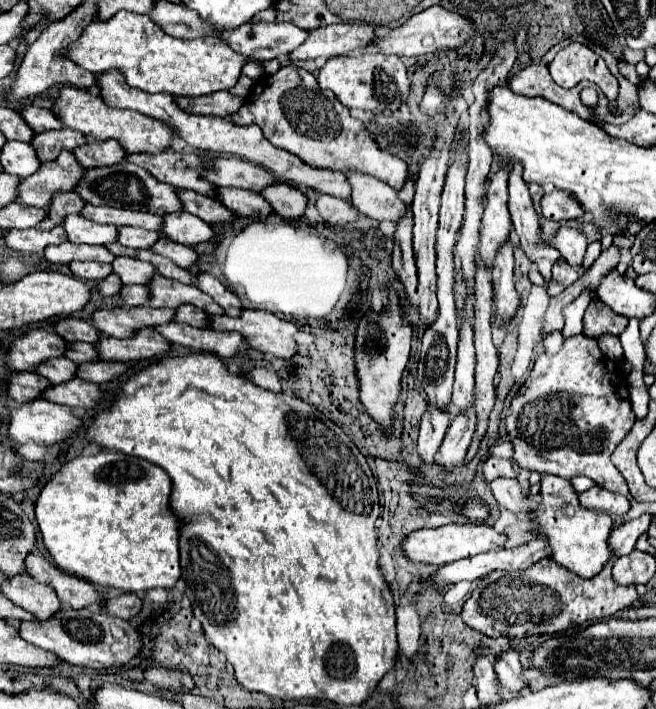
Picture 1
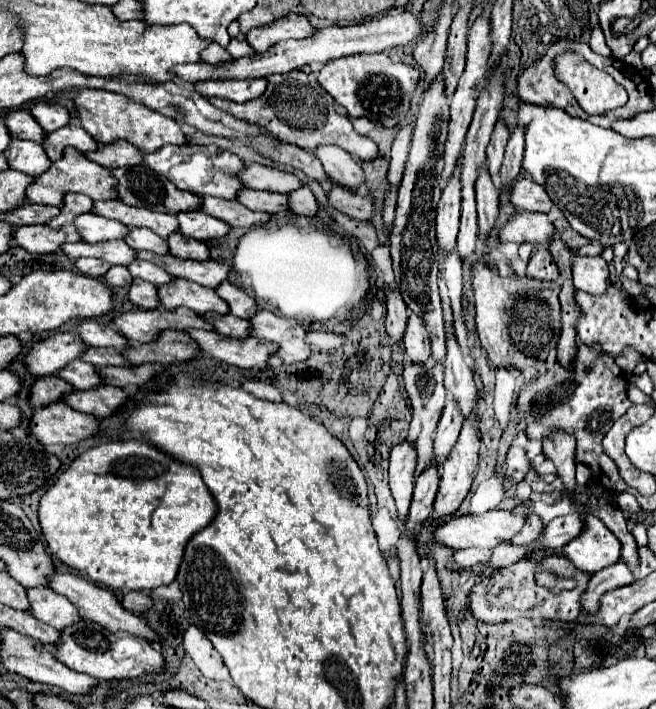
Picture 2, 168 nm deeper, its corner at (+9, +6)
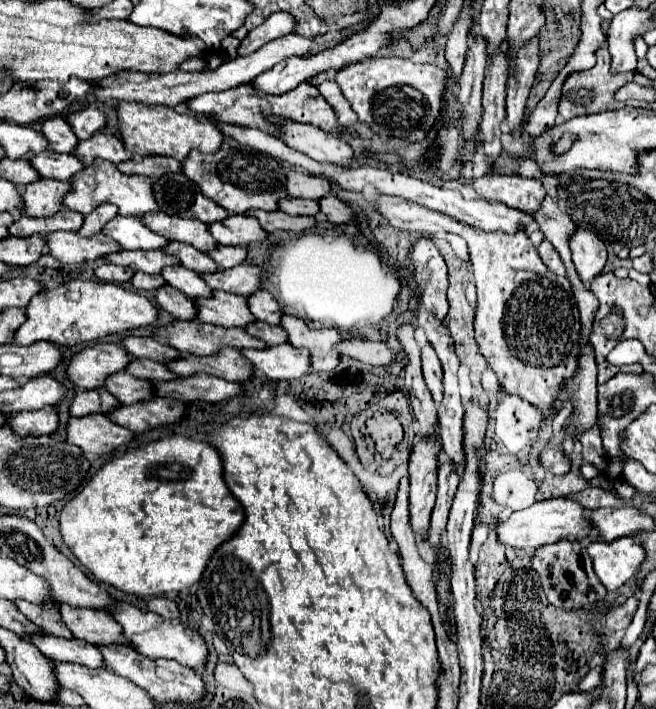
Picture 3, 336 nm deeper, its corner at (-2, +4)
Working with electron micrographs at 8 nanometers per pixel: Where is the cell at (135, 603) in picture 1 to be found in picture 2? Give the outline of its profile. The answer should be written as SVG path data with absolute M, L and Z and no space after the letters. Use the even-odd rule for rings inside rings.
M126 592L122 602L120 602L128 612L134 612L134 614L140 614L144 610L148 610L152 606L152 600L148 594L144 592Z

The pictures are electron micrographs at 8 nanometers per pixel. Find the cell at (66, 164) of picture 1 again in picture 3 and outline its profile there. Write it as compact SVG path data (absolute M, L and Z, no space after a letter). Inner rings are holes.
M95 160L95 164L85 168L83 174L77 174L71 180L71 184L75 186L75 190L65 198L63 204L69 210L81 212L83 216L91 214L103 202L111 202L119 206L121 216L145 216L149 212L159 212L159 206L153 196L153 180L147 176L127 176L119 172L117 166L107 160Z

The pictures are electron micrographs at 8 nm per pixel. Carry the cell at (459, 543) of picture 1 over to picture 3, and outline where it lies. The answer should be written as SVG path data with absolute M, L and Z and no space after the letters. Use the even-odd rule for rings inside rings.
M551 498L543 502L535 502L533 506L513 512L511 518L505 522L499 522L497 526L499 540L503 544L509 544L513 548L523 550L535 550L545 544L555 544L559 540L589 540L589 542L605 542L605 538L599 534L599 530L589 522L589 512L571 498Z

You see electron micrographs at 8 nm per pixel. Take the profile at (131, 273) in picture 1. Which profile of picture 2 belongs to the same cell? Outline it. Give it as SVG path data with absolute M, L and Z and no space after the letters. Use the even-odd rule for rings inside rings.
M134 260L134 262L130 262L128 266L128 272L134 276L134 278L142 278L142 280L148 280L148 282L152 282L152 284L156 284L156 286L160 286L160 284L166 284L168 280L172 280L172 276L168 274L168 272L164 272L158 264L154 264L154 262L146 262L146 260Z

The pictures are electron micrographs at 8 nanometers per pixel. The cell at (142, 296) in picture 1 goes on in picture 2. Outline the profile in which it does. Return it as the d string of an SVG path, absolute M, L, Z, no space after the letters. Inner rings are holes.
M134 278L130 290L128 290L128 298L134 306L150 310L150 308L158 308L160 302L156 300L156 286L150 282L144 282L140 278Z

